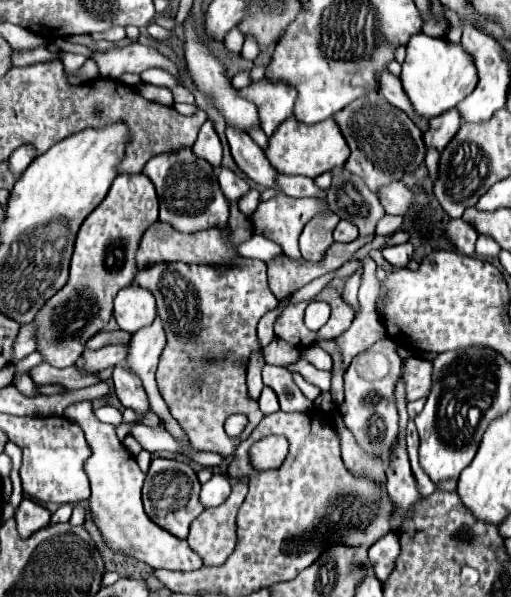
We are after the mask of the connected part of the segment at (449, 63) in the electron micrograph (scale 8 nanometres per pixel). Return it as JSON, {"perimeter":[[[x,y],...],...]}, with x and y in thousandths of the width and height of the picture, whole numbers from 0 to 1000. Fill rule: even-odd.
{"perimeter":[[[818,55],[814,62],[802,62],[795,75],[795,102],[787,106],[783,136],[814,189],[845,199],[885,183],[912,159],[920,159],[924,149],[932,149],[935,129],[924,92],[904,79],[904,72],[885,72],[869,62],[841,62],[834,55]]]}

